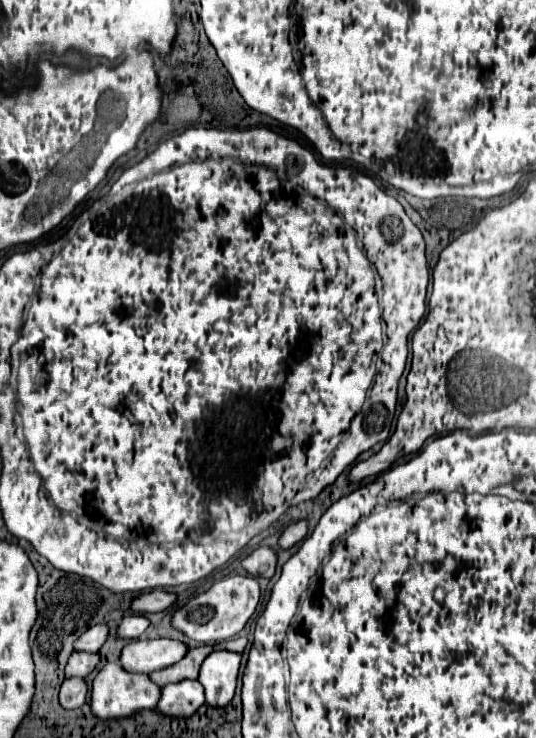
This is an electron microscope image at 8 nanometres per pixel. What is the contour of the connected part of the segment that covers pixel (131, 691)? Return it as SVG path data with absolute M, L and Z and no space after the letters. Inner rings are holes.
M107 663L95 677L91 689L91 709L101 719L113 717L127 717L137 709L151 709L159 703L161 687L151 683L149 675L145 673L129 673L119 663Z

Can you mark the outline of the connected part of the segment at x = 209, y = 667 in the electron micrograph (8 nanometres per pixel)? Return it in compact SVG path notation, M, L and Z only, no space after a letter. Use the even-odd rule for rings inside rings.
M215 651L203 661L199 683L205 687L205 697L209 705L225 707L233 699L239 665L241 653L233 651Z

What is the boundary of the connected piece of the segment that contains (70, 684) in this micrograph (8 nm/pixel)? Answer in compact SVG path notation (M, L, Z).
M67 677L61 685L59 701L65 709L77 709L85 703L87 697L87 683L81 677Z

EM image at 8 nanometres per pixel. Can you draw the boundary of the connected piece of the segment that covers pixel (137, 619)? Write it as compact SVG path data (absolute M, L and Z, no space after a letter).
M127 615L121 621L117 633L123 639L139 639L147 627L149 627L149 619L145 615Z

